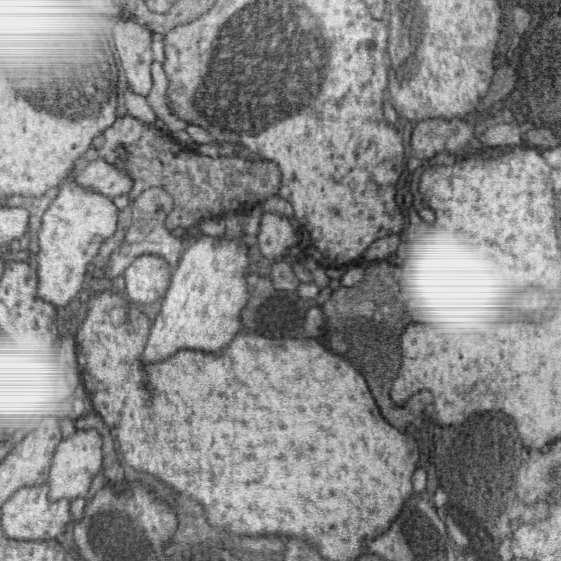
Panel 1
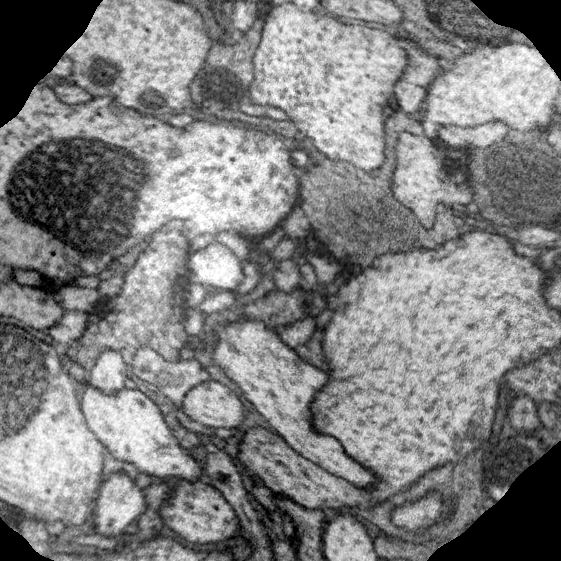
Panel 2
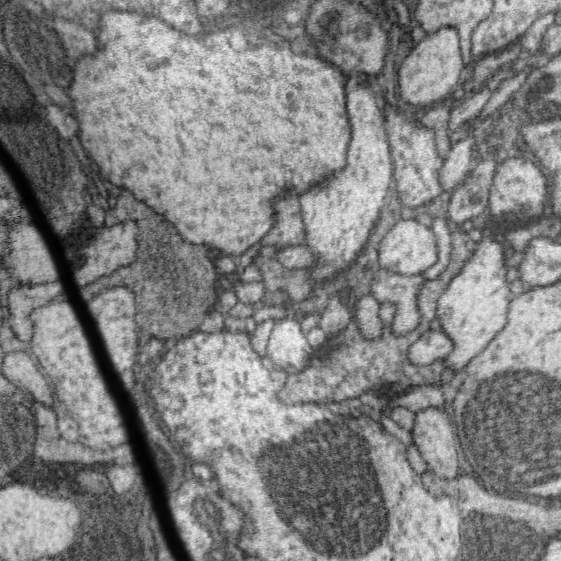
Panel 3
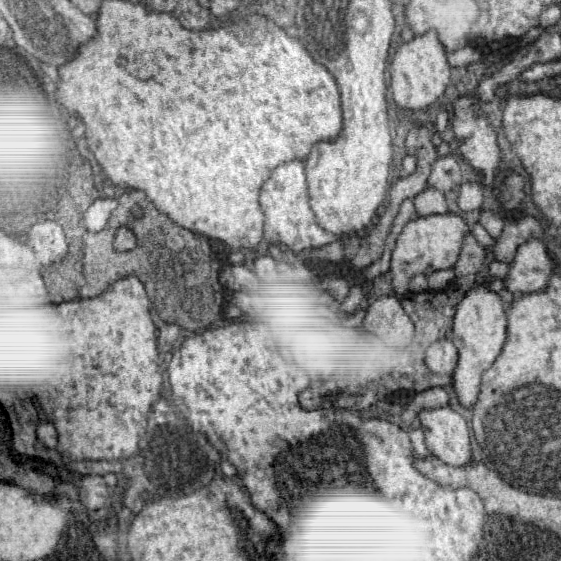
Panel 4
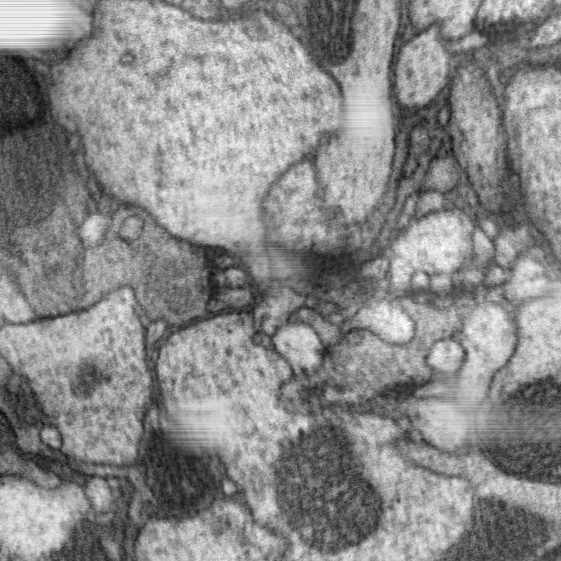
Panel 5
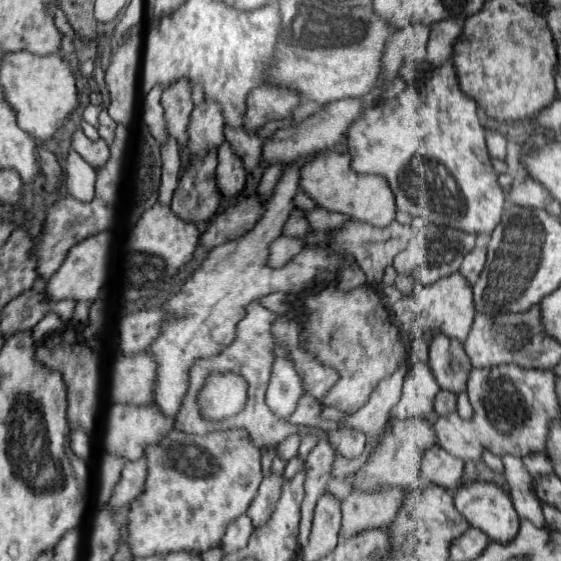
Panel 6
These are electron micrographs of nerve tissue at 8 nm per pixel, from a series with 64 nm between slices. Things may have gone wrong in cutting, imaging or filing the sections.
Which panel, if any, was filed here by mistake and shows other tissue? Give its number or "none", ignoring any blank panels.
6

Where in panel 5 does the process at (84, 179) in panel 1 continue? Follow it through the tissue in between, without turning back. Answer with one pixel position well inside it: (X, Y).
(446, 359)

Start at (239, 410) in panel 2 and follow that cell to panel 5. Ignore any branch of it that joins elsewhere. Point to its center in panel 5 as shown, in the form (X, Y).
(437, 246)

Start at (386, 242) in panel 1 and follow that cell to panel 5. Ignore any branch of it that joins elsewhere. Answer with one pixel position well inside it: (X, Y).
(155, 332)

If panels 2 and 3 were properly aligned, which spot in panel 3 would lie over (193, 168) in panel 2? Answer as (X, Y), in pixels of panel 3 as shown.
(231, 424)

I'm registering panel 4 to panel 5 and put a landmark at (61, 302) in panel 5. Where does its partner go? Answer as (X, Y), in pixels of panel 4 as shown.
(66, 289)

